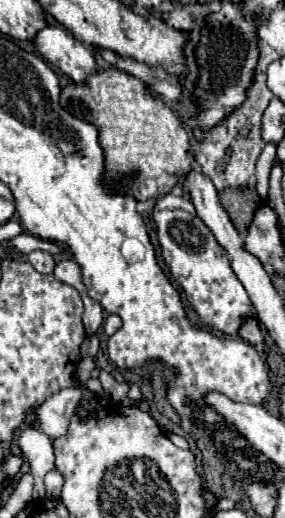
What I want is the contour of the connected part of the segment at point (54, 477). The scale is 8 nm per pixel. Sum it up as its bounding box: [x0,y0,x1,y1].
[46,470,64,498]

